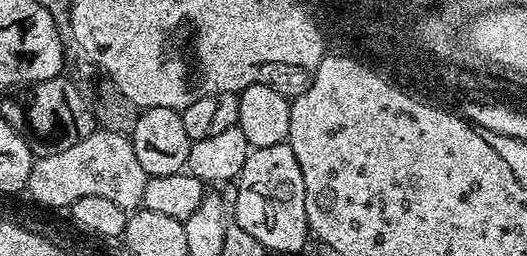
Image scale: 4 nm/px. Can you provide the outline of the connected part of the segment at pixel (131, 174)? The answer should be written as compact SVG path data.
M95 130L88 138L76 142L76 146L60 150L60 154L37 157L25 191L46 208L66 210L72 202L96 194L99 198L109 198L121 208L137 210L142 207L147 179L144 166L136 159L136 150L132 150L129 135Z

